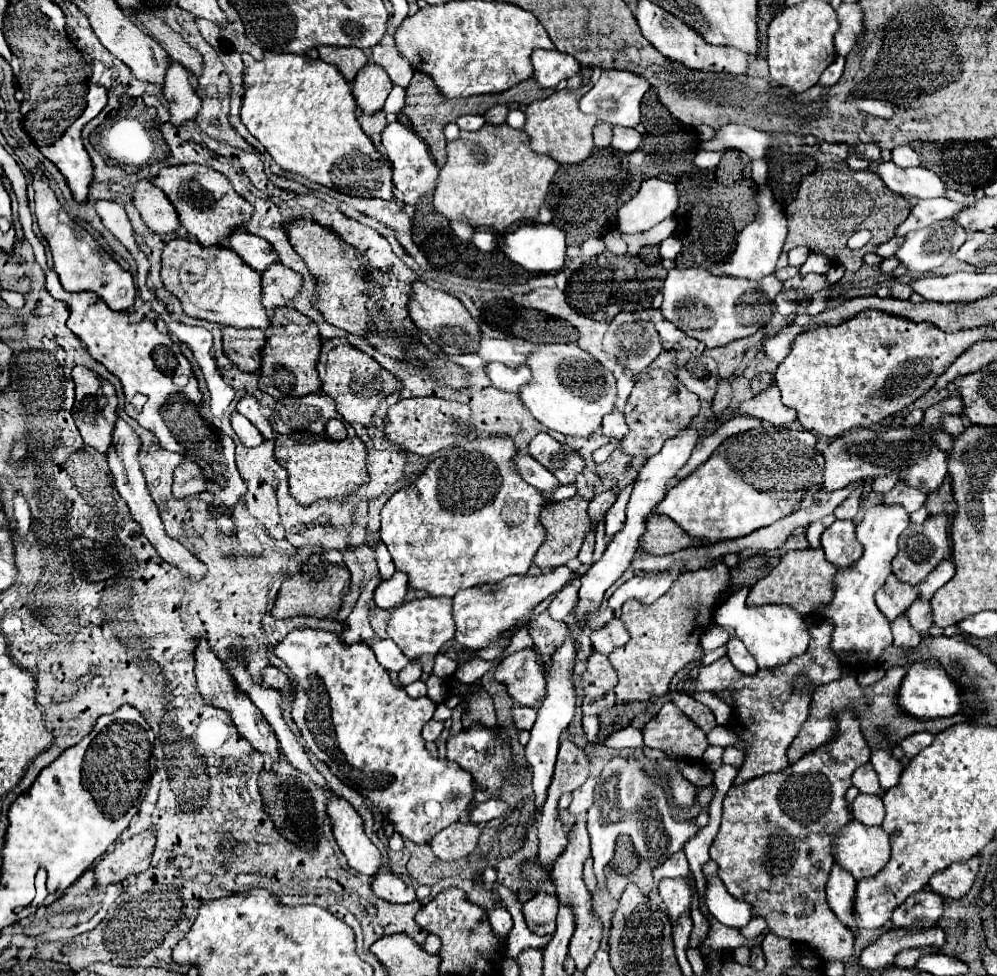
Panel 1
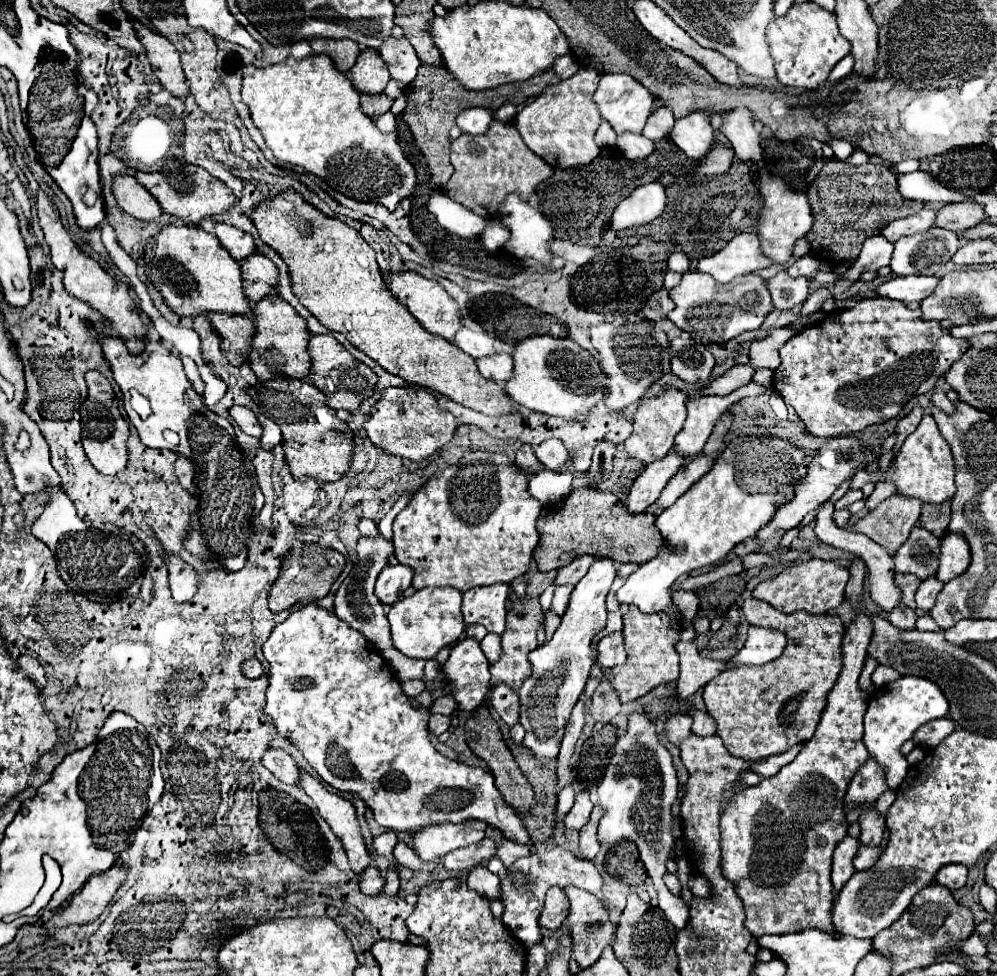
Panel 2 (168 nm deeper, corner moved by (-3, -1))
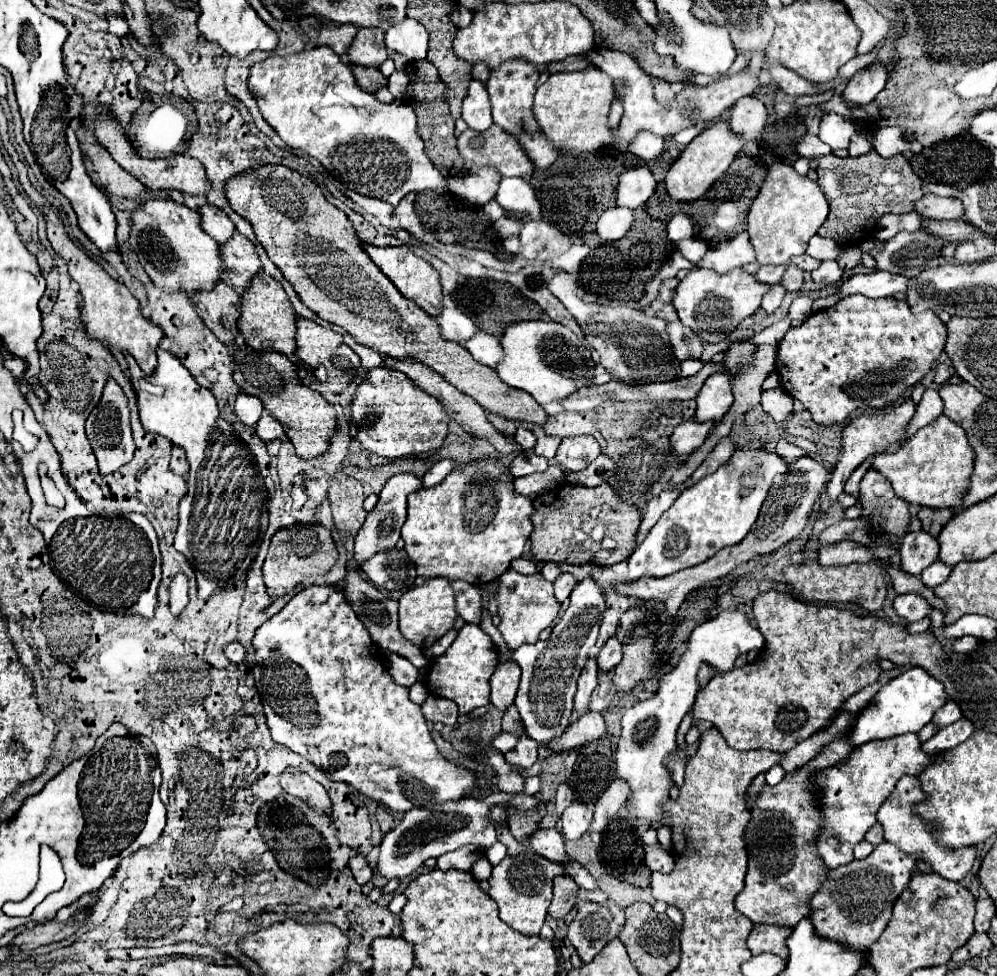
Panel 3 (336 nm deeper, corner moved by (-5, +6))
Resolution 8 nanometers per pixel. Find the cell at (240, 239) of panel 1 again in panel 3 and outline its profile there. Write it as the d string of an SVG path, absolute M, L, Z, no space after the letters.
M203 204L197 208L199 216L201 216L201 228L203 232L207 232L211 238L215 238L215 242L223 242L227 238L231 238L231 234L235 234L235 226L231 224L231 220L227 218L227 214L213 206L213 204Z

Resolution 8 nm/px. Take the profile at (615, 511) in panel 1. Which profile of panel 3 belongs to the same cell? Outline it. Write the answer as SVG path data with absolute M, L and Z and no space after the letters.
M689 418L675 428L671 436L671 446L675 448L675 452L679 452L679 456L689 456L705 442L713 426L715 426L713 420L697 422L695 418Z

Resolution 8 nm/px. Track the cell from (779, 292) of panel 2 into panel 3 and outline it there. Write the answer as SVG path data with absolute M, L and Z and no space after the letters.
M759 266L759 270L753 274L759 282L763 284L779 284L781 278L783 278L783 272L785 272L785 266Z

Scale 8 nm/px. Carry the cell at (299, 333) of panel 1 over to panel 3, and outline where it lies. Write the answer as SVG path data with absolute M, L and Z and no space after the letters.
M259 272L251 286L241 296L241 318L237 320L239 332L243 332L245 342L255 350L283 352L287 356L295 354L295 310L283 290L283 286L265 272Z

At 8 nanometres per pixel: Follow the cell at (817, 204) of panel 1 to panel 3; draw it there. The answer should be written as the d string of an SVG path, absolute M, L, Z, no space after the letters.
M875 150L857 158L839 158L829 154L819 160L817 174L817 182L831 206L831 212L817 234L837 240L843 248L859 246L863 240L873 238L875 220L879 220L879 216L887 212L911 212L913 202L923 196L921 180L903 154L891 158L879 156Z

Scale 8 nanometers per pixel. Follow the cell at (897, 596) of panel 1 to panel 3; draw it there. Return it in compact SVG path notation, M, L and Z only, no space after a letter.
M909 398L899 406L893 408L885 408L879 414L859 414L855 418L851 418L851 422L845 426L843 430L843 448L841 448L841 456L831 472L831 480L827 484L827 494L831 498L837 498L839 492L843 492L843 484L847 482L849 474L867 458L873 454L881 454L885 452L891 444L901 444L903 440L907 440L907 424L915 414L915 402Z

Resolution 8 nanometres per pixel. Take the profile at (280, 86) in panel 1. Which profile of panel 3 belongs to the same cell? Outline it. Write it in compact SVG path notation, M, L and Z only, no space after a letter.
M319 46L291 56L271 54L267 60L251 66L249 88L259 104L263 118L281 136L281 140L287 146L299 148L317 158L337 180L347 184L351 190L363 196L385 200L393 206L397 206L399 200L409 192L447 192L447 180L439 170L435 170L429 156L425 154L423 140L417 134L417 118L413 108L409 108L409 104L403 100L385 104L375 94L363 92L357 86L351 68L343 64L341 58L331 52L331 48Z

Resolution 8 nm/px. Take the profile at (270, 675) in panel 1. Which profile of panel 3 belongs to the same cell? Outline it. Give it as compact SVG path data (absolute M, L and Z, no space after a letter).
M239 642L227 644L223 652L225 652L225 656L227 656L231 662L241 662L241 660L245 658L245 648L243 648L243 644L239 644Z

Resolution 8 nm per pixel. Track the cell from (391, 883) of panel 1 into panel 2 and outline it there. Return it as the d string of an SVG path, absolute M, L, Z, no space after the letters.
M367 867L367 871L363 871L361 875L361 891L365 895L371 895L371 897L379 897L383 895L383 887L385 887L385 877L379 873L377 867Z

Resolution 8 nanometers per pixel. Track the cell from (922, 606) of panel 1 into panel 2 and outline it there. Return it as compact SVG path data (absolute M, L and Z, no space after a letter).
M929 577L925 581L921 581L917 593L915 593L915 603L917 603L917 609L929 613L935 605L935 599L937 599L937 593L941 591L943 583L937 581L935 577Z

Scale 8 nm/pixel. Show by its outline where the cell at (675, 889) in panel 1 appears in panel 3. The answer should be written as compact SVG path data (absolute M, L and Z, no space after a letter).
M655 844L655 846L645 846L645 864L651 868L651 870L659 870L663 874L671 872L675 862L673 862L673 856L661 846L661 844Z

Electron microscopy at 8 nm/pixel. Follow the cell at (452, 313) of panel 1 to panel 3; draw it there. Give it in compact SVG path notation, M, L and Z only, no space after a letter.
M363 244L363 250L369 254L369 258L381 268L381 272L397 286L397 290L413 300L419 308L423 308L429 316L437 316L441 312L441 282L437 270L425 262L423 258L415 256L411 248L407 246L373 246L373 244Z

